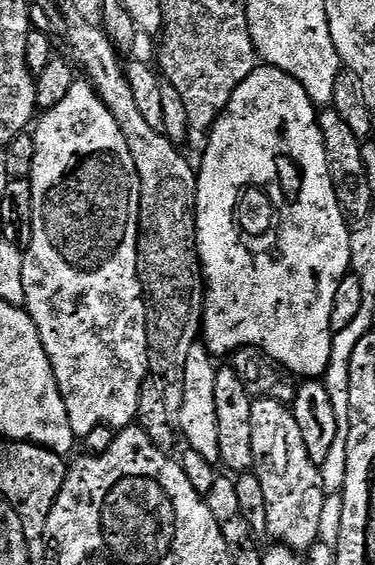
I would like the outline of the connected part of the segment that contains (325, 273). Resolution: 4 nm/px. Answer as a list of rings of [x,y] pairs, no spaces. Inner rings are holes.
[[[259,66],[238,86],[235,94],[231,94],[231,102],[227,102],[221,117],[213,124],[207,136],[209,145],[197,172],[197,249],[201,255],[201,268],[205,271],[203,343],[215,358],[228,357],[238,348],[261,348],[297,378],[324,377],[333,349],[331,310],[335,306],[335,290],[339,290],[339,282],[351,272],[351,224],[339,206],[339,198],[335,198],[333,176],[329,172],[323,134],[317,125],[317,113],[313,99],[298,80],[278,68]]]

